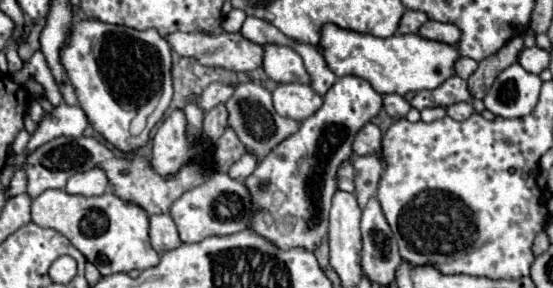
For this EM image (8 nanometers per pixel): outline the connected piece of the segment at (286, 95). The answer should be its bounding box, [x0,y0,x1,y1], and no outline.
[272,82,322,122]

